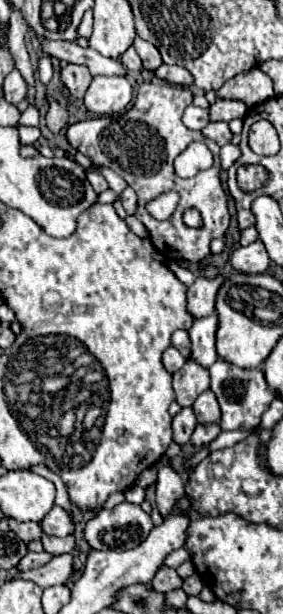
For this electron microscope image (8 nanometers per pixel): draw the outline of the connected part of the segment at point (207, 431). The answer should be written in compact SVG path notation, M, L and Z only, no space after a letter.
M208 424L208 426L196 426L190 444L200 448L200 446L208 446L216 436L220 434L220 426L218 424Z

